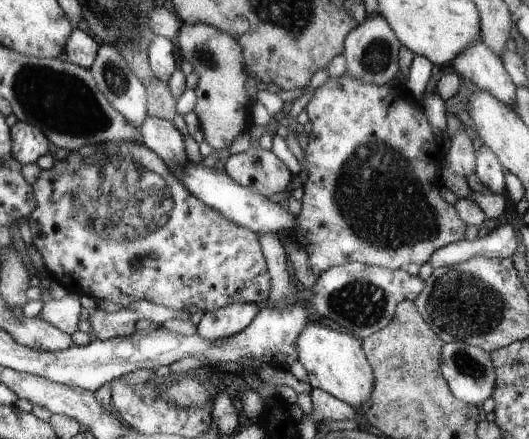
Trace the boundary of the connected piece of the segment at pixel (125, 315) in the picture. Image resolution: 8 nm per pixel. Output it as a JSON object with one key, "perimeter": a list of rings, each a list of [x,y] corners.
{"perimeter":[[[134,306],[124,307],[111,313],[103,312],[96,307],[90,311],[89,320],[93,328],[90,336],[92,339],[105,341],[114,337],[131,335],[136,331],[138,318],[142,318],[142,314],[138,310],[134,310]]]}

